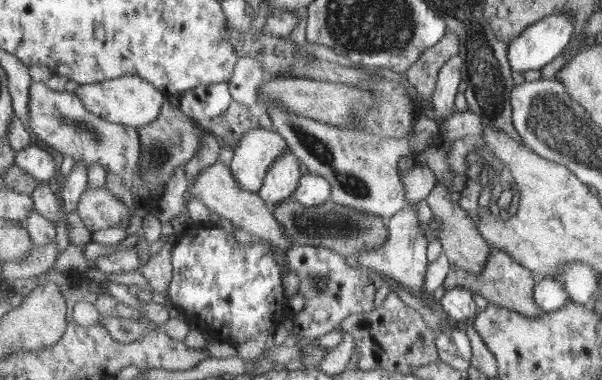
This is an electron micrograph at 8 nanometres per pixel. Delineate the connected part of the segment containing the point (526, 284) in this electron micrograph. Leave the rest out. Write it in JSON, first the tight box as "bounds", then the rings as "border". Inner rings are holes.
{"bounds":[463,247,547,318],"border":[[[493,247],[491,253],[486,270],[480,276],[474,276],[465,271],[467,278],[463,286],[471,293],[482,296],[489,304],[492,303],[513,312],[521,312],[521,314],[533,316],[533,318],[546,314],[547,311],[541,309],[535,301],[535,284],[537,282],[533,278],[533,272],[516,262],[505,250]]]}

